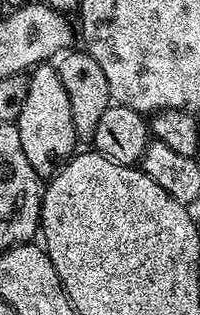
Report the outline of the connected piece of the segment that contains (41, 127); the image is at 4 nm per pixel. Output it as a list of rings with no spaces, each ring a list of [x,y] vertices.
[[[51,62],[37,64],[30,69],[26,90],[25,102],[17,109],[21,150],[25,150],[29,166],[33,166],[40,178],[50,178],[76,151],[77,137],[73,126],[73,109],[69,106],[69,94],[65,94],[65,86],[61,86],[58,67]]]

